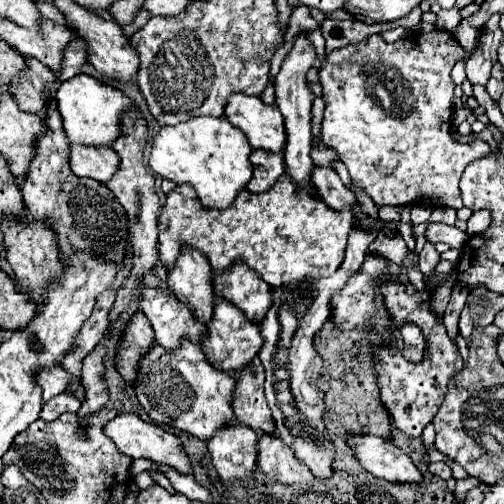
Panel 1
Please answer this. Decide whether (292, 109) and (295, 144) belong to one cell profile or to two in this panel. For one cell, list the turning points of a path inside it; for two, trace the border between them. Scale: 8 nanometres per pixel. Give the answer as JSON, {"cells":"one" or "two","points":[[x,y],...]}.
{"cells":"one","points":[[293,127]]}

